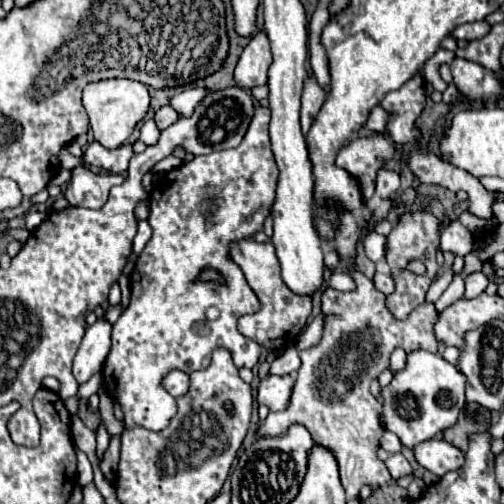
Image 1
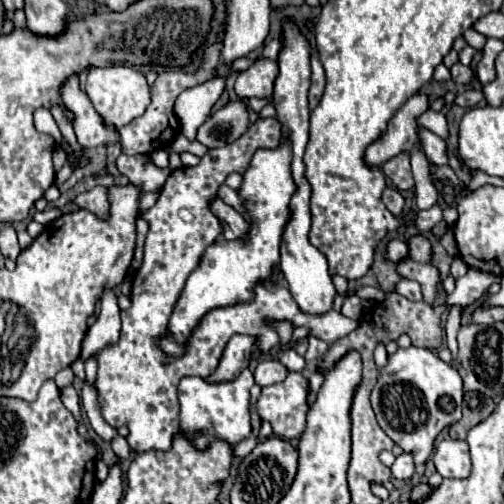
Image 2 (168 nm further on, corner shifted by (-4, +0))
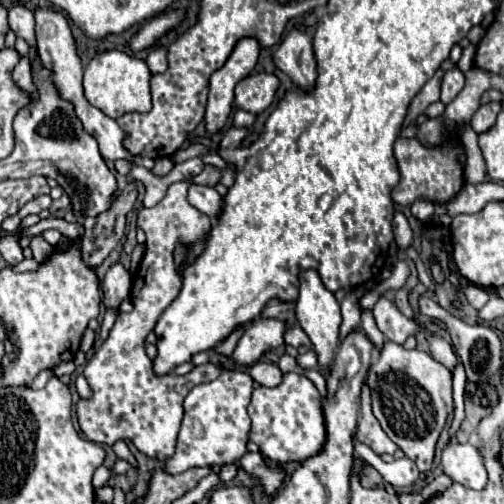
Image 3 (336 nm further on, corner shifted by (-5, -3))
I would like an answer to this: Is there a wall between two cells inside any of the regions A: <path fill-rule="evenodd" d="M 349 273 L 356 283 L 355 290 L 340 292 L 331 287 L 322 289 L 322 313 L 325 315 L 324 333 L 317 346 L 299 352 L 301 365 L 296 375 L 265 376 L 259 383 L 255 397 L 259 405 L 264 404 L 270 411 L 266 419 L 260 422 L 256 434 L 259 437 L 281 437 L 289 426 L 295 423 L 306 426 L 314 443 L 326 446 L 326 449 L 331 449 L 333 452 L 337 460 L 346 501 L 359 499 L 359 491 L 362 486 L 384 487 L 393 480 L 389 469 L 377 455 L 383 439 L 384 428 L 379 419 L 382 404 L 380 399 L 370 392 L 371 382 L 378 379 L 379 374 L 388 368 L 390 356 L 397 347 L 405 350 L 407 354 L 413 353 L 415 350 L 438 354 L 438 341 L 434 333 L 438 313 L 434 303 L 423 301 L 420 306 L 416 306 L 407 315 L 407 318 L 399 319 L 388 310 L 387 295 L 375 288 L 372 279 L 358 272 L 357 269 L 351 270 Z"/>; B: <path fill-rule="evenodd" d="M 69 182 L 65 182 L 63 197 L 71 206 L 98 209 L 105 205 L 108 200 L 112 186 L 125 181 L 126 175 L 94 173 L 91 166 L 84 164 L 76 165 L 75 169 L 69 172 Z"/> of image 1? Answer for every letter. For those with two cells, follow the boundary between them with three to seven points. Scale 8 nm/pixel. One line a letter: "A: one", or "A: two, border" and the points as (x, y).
A: two, border (295, 376), (286, 408), (270, 412)
B: one

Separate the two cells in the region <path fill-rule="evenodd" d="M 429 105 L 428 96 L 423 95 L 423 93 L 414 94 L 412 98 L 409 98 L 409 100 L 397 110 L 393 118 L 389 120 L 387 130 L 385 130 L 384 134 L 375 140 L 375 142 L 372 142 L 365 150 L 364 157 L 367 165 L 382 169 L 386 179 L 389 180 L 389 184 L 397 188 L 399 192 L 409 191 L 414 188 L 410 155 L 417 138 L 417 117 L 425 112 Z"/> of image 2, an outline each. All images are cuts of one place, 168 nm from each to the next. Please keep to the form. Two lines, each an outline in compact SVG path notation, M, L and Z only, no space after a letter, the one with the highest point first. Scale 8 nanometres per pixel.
M423 93L409 98L389 120L384 134L365 150L367 165L382 169L391 158L400 154L411 155L417 138L417 117L425 112L429 105L428 96Z
M400 154L396 158L391 158L391 160L385 162L385 165L382 166L382 172L385 173L389 184L397 188L399 192L409 191L414 188L410 155Z

